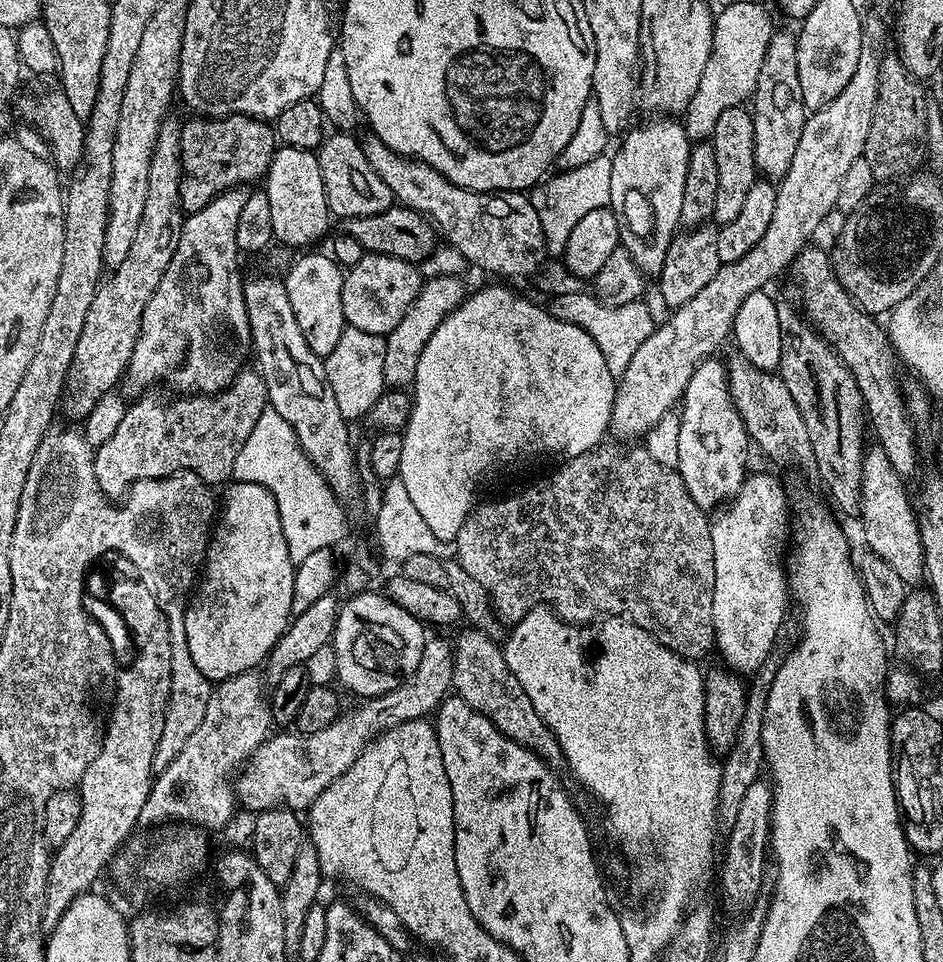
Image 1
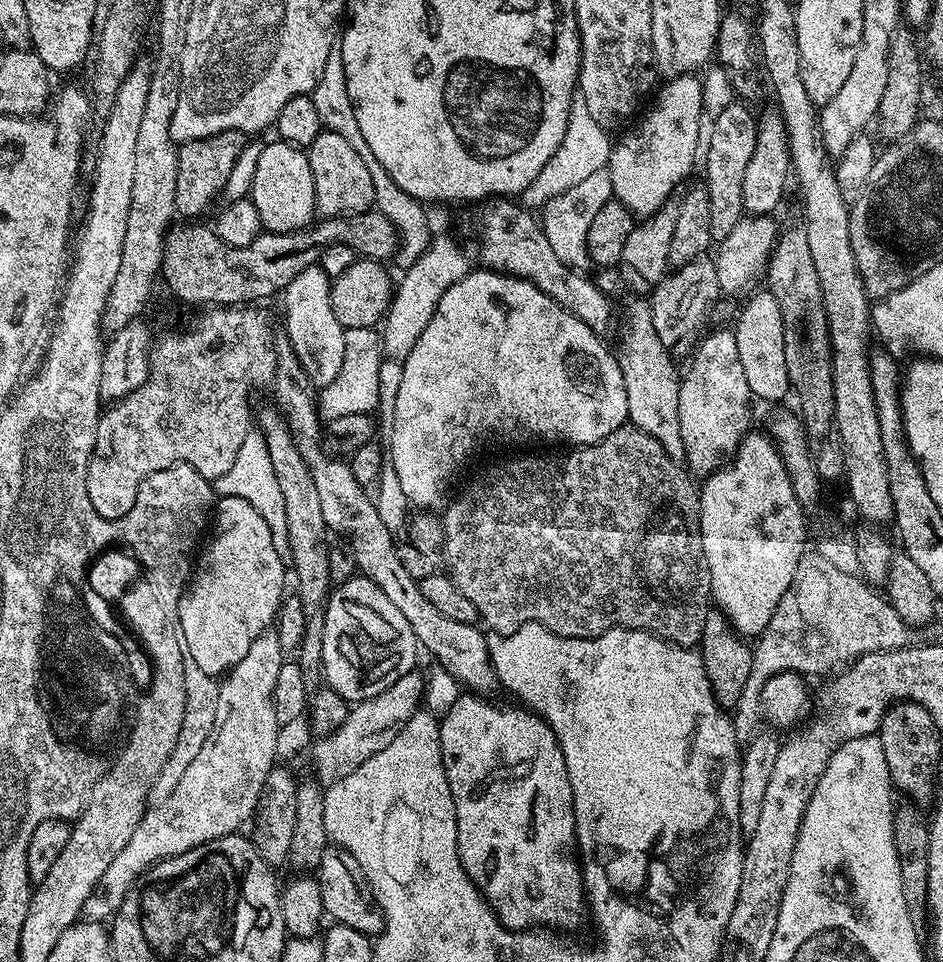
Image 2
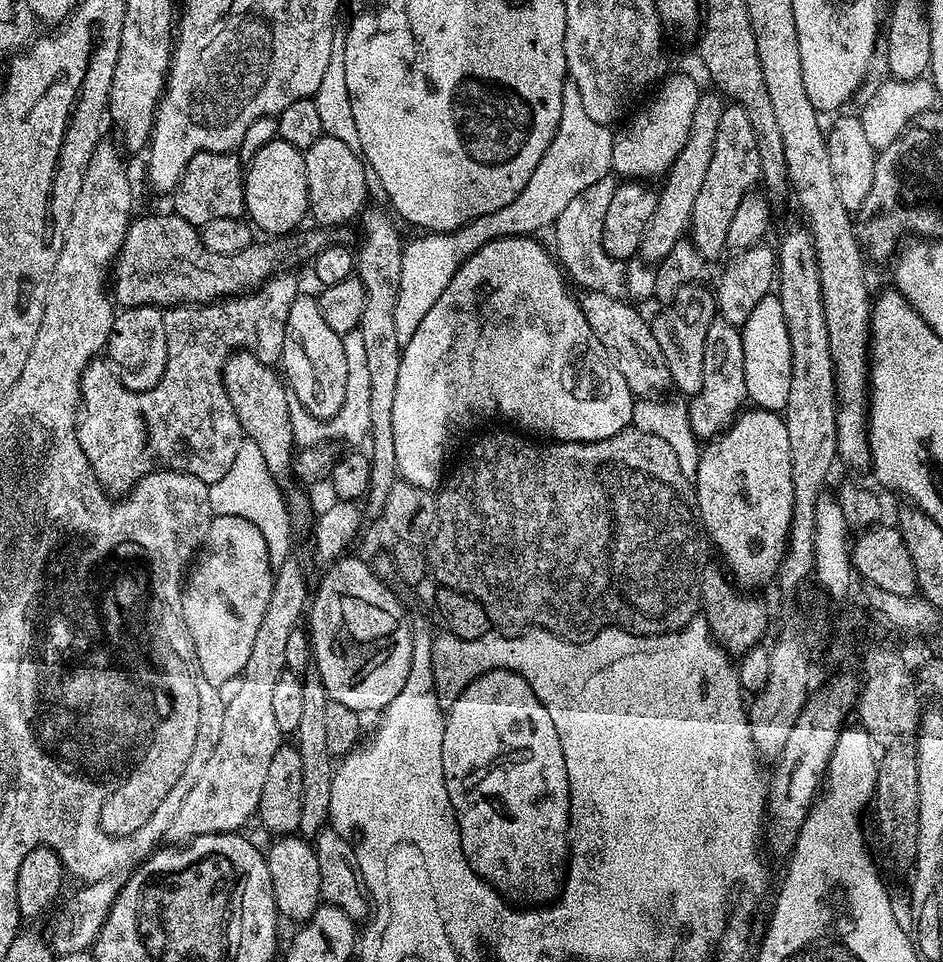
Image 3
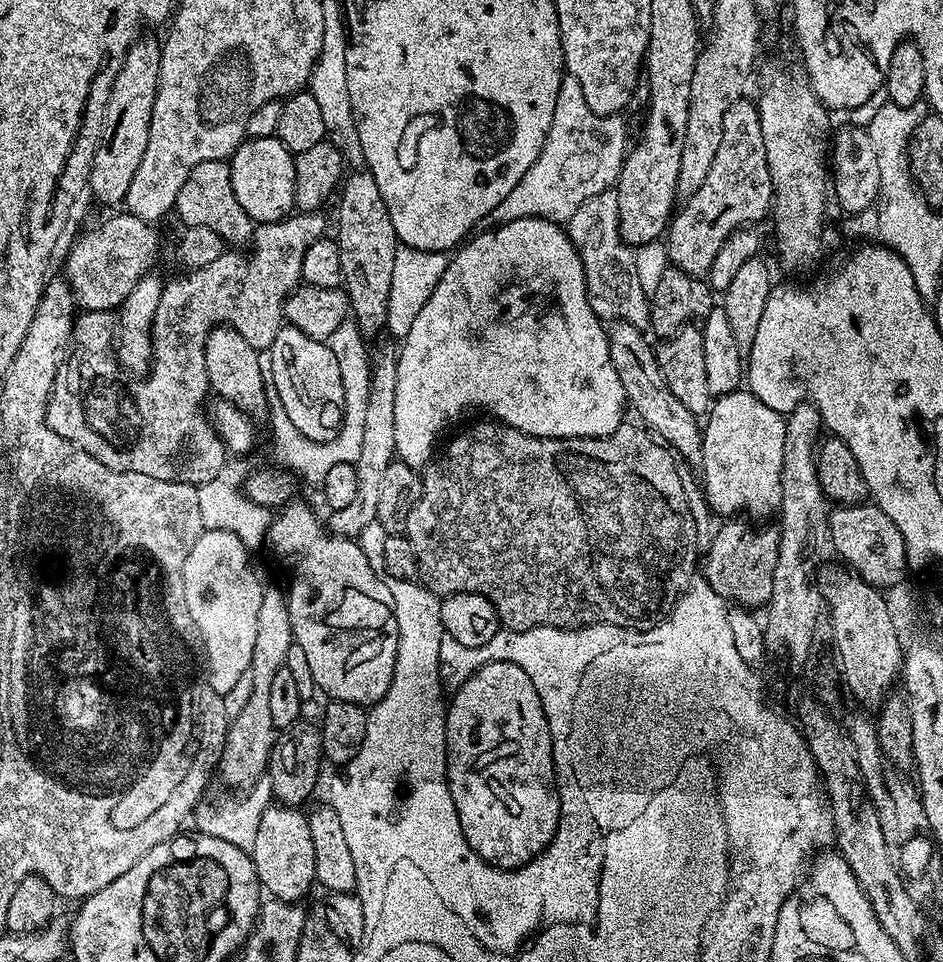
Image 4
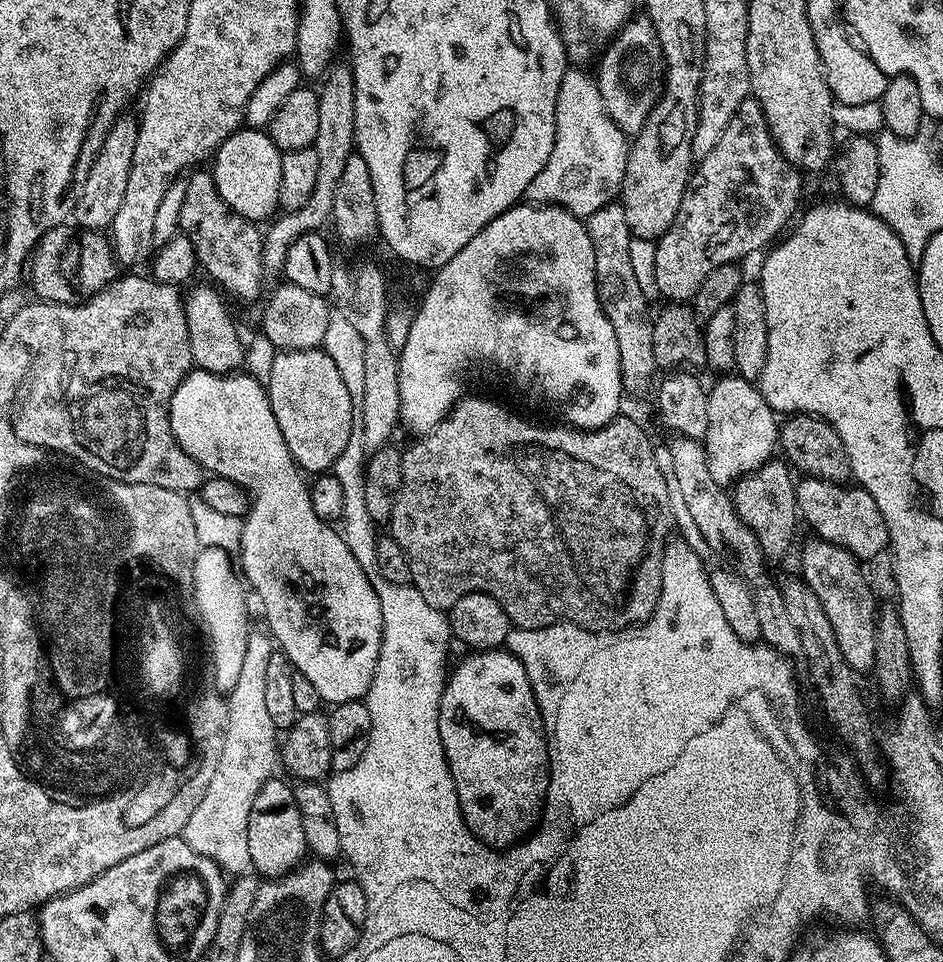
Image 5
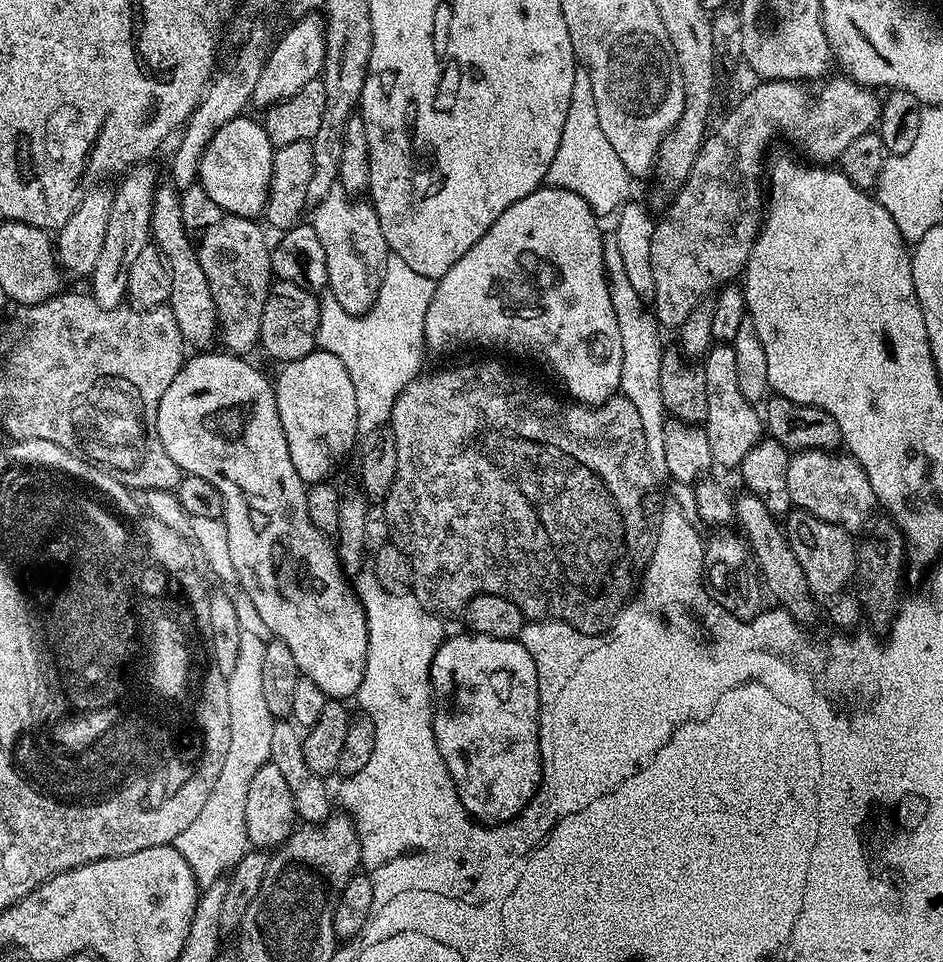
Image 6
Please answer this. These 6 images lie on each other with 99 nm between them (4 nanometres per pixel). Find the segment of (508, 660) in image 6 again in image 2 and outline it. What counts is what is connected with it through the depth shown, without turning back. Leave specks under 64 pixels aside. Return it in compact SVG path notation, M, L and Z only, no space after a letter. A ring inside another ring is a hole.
M462 694L454 702L454 706L450 706L450 710L443 713L442 719L439 721L442 762L446 770L446 782L450 782L454 810L457 812L457 850L461 865L466 874L476 883L476 891L487 900L489 909L495 912L496 917L506 927L517 930L540 930L545 926L552 930L576 928L580 924L580 919L583 916L585 919L586 916L586 897L584 895L584 873L578 859L576 843L574 794L566 770L566 758L562 754L554 730L550 730L550 726L541 716L523 706L499 708L496 704L488 703L492 702L479 695Z

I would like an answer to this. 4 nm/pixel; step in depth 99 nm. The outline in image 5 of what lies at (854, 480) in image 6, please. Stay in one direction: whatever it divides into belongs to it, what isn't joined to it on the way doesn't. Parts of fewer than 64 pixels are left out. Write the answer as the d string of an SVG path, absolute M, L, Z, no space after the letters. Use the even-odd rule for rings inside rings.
M808 476L801 479L796 486L796 511L799 519L804 520L813 528L815 535L826 542L834 542L834 546L847 548L857 560L867 562L871 556L876 556L880 551L889 547L888 531L886 522L882 522L882 510L870 498L870 494L865 488L859 486L845 486L842 484L832 484L828 480L820 480L817 476Z

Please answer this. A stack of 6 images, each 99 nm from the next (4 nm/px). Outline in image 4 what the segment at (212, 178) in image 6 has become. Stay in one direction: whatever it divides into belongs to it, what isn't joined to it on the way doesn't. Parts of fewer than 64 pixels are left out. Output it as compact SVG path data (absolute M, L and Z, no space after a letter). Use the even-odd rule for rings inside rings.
M253 136L245 139L244 143L236 147L230 157L232 169L230 178L234 186L234 198L242 205L242 210L256 224L269 224L284 219L296 208L294 186L296 185L296 162L293 153L282 146L282 142L275 136Z

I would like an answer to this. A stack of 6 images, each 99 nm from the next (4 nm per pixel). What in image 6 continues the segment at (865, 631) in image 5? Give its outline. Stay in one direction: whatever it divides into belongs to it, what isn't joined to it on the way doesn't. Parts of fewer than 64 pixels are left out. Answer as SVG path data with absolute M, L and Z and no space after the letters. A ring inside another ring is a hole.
M799 510L789 511L782 527L790 542L790 550L794 550L794 558L798 558L806 573L810 594L816 599L823 615L825 612L840 627L837 629L855 629L859 625L856 623L862 620L862 609L860 597L854 591L857 541L853 533L842 526L834 526L834 522L822 522L822 518Z

